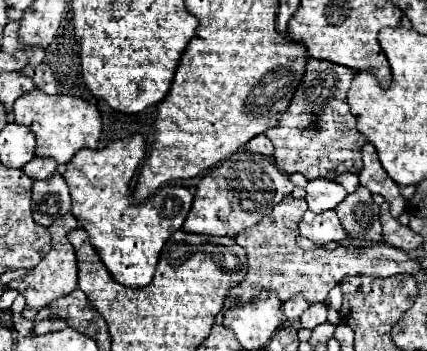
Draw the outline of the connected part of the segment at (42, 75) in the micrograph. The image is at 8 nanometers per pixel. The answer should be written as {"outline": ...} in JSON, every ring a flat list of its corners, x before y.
{"outline":[[41,63,39,67,27,67,21,73,27,75,27,77,31,77,33,83,35,83,35,87,41,89,43,93,57,95,57,83,55,83,55,77,53,77,53,71,49,69,49,65]]}

